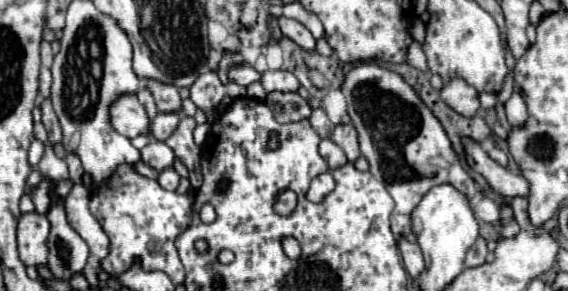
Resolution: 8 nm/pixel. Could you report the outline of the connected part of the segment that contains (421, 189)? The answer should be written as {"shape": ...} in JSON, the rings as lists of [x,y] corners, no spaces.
{"shape":[[[360,63],[344,75],[342,93],[348,101],[352,125],[358,131],[360,151],[370,163],[370,173],[384,183],[396,203],[392,211],[392,233],[396,237],[406,237],[412,231],[412,211],[424,193],[436,185],[452,185],[468,199],[474,199],[476,181],[464,171],[444,127],[398,73],[376,63]]]}

